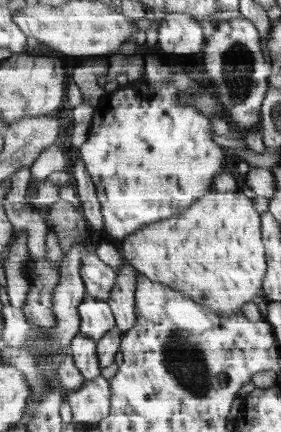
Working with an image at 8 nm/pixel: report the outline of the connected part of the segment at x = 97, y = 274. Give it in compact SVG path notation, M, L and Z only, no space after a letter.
M90 253L84 256L81 270L89 297L107 301L118 280L115 268L105 264L95 253Z

